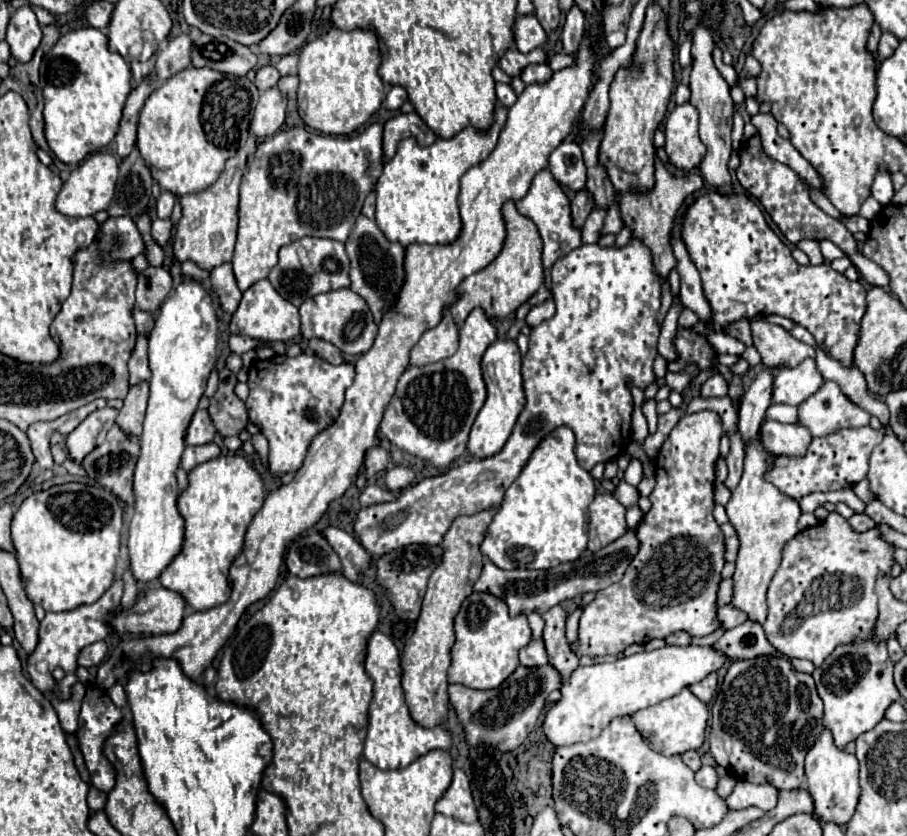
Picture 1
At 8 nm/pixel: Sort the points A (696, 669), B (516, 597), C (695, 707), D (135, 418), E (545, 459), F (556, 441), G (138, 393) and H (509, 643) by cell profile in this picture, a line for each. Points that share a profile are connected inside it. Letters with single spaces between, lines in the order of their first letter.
A
B
C
D G
E F
H

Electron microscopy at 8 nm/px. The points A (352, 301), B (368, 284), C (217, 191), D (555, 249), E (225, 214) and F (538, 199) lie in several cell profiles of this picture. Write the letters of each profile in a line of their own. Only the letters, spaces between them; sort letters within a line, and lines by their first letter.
A
B
C E
D F

